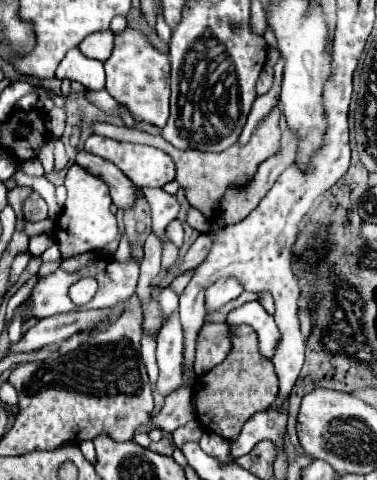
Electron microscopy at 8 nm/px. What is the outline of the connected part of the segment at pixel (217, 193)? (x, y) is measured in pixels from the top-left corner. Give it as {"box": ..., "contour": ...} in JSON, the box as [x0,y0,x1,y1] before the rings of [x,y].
{"box":[94,107,282,221],"contour":[[[274,107],[266,115],[266,119],[258,125],[258,129],[252,133],[252,137],[250,137],[250,141],[246,145],[234,145],[234,147],[230,147],[230,149],[226,149],[222,153],[204,153],[204,151],[196,151],[196,149],[176,149],[170,143],[166,143],[160,135],[148,135],[148,133],[130,131],[130,129],[116,127],[116,125],[106,125],[106,123],[96,123],[94,133],[100,133],[104,137],[118,139],[118,141],[148,143],[148,145],[154,145],[154,147],[166,151],[176,163],[176,181],[184,189],[188,203],[192,207],[196,207],[206,219],[212,221],[212,219],[216,219],[220,215],[220,203],[222,203],[222,197],[224,197],[226,189],[230,185],[236,185],[236,187],[248,185],[252,181],[258,165],[280,151],[280,127],[278,127],[280,117],[282,117],[282,109]]]}

